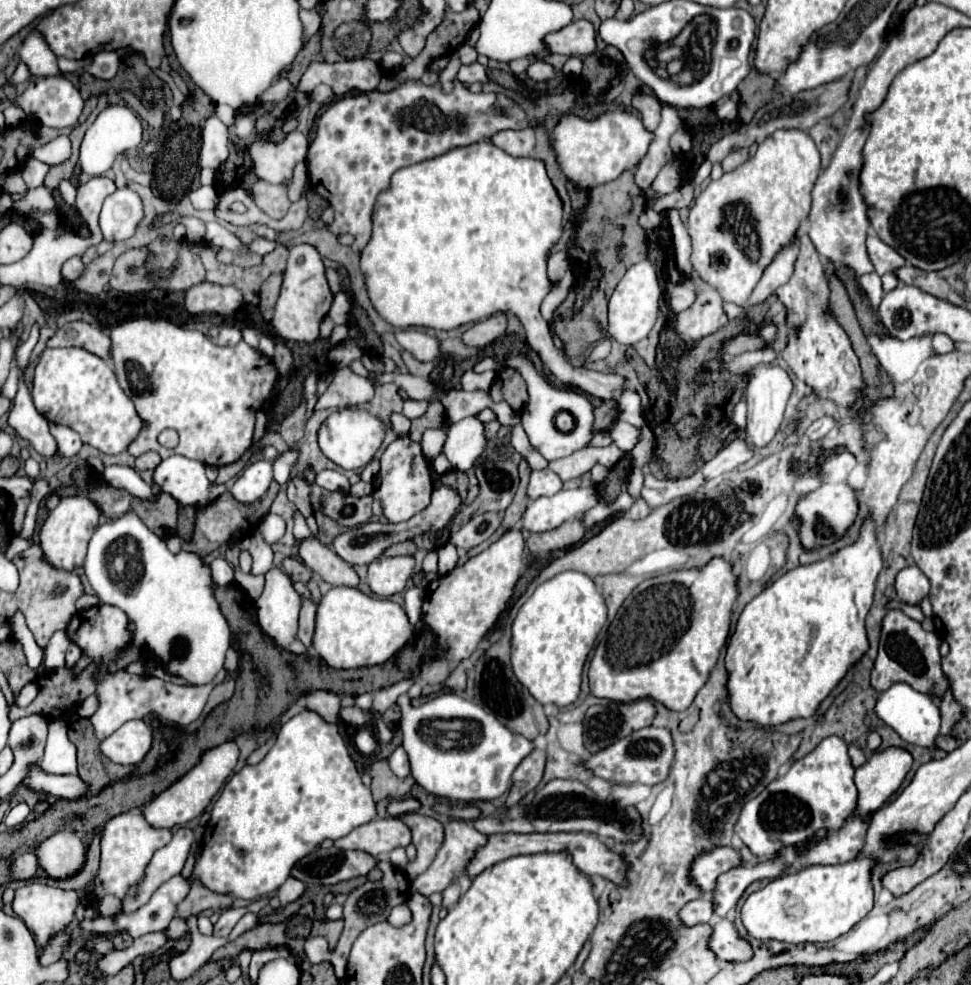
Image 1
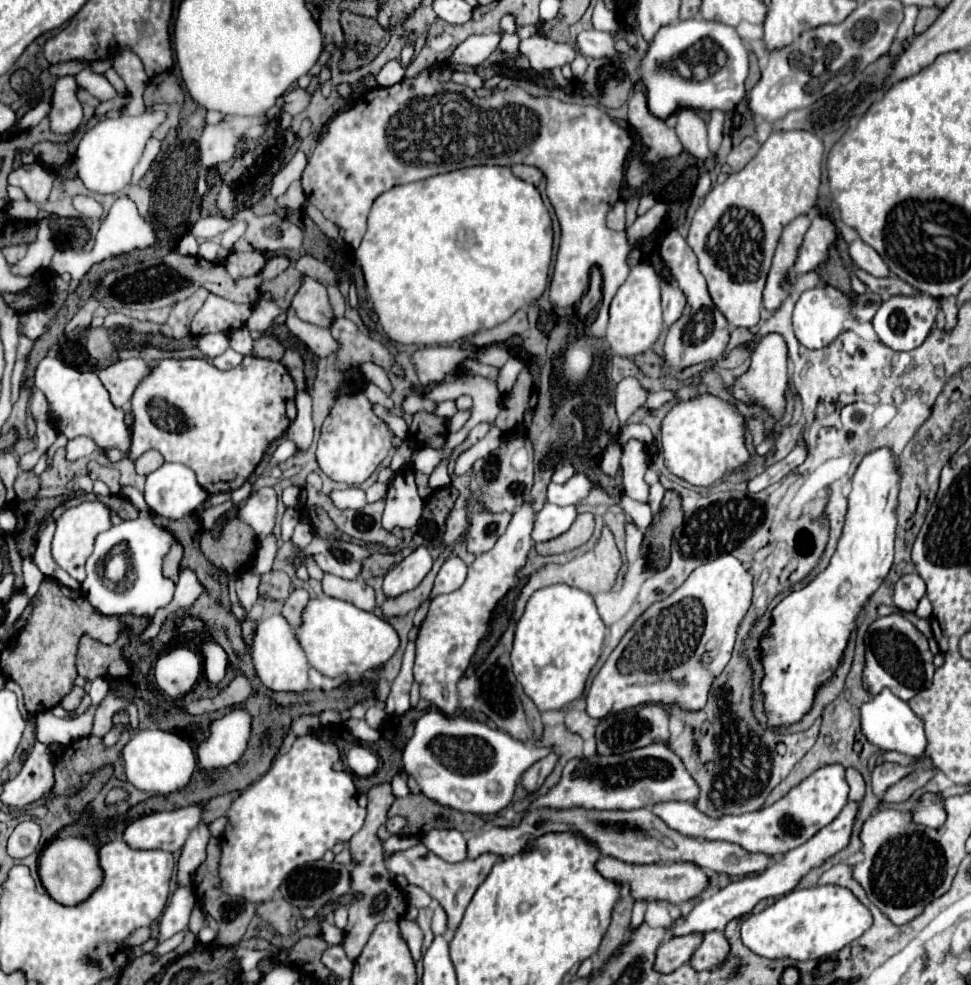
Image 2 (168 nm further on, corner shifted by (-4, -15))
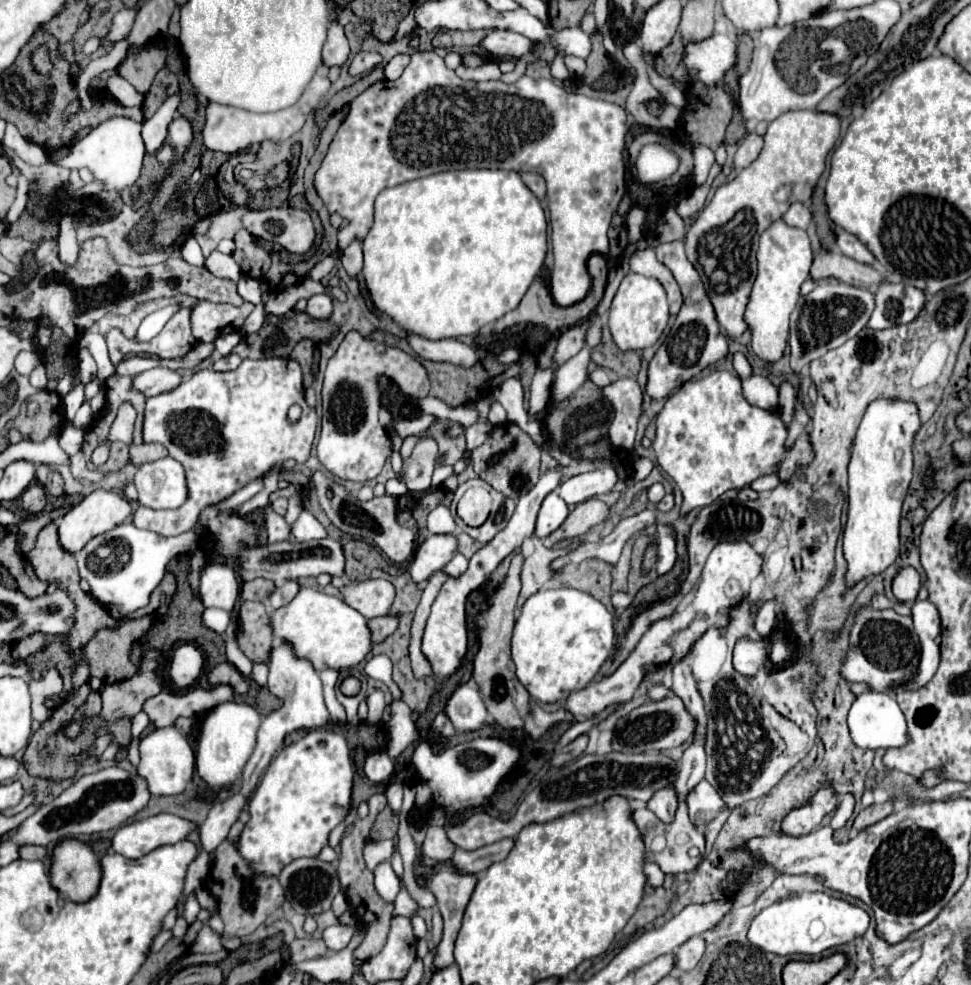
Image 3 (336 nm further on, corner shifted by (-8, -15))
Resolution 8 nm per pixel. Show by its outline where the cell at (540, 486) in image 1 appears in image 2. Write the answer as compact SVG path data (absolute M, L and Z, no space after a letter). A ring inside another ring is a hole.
M575 474L565 484L551 482L547 488L547 502L553 502L557 506L577 504L579 500L583 500L589 494L591 488L593 488L593 484L589 482L589 478L585 474Z

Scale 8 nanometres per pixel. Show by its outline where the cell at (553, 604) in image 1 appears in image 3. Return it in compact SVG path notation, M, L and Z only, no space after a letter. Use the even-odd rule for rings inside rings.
M575 588L539 590L527 598L515 622L511 642L519 682L527 688L531 698L545 704L585 688L609 658L613 644L613 616L591 594Z

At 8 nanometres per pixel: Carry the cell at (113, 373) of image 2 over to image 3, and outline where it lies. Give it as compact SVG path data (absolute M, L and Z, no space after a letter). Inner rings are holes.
M163 366L145 370L145 372L141 372L141 374L137 374L133 378L133 386L137 390L141 390L147 398L171 392L179 384L181 384L181 374L175 372L175 370L171 370L171 368L163 368Z

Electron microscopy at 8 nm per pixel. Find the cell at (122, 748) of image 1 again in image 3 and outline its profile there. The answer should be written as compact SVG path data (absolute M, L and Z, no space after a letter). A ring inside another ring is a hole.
M175 728L153 730L139 742L139 752L141 752L141 762L137 766L137 772L143 778L147 778L153 796L175 796L187 788L195 770L195 754L187 738L179 730Z

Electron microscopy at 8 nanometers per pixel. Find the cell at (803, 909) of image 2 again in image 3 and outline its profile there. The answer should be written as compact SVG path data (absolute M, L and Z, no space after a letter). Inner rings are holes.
M811 892L803 896L785 898L781 902L763 908L749 926L749 942L765 952L773 954L821 954L827 948L841 946L865 934L869 916L859 906L853 906L841 898L827 896L823 892Z

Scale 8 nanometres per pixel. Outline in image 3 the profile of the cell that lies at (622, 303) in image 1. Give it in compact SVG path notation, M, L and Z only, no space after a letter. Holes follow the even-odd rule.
M629 272L609 308L609 330L621 350L643 350L657 342L669 320L669 302L661 284L653 278Z

